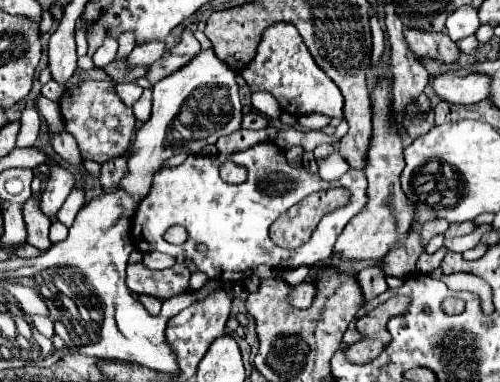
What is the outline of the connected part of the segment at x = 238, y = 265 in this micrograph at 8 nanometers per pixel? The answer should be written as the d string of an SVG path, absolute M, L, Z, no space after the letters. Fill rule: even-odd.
M258 143L242 153L234 153L234 163L248 171L248 179L240 185L226 183L220 177L220 165L224 163L224 159L226 155L188 155L182 165L164 167L160 169L160 173L156 173L152 181L152 193L148 193L148 197L140 201L140 209L136 209L132 225L136 249L140 249L142 253L160 251L170 257L182 255L192 259L194 265L208 275L208 279L238 283L248 279L252 275L252 269L258 265L268 265L274 269L300 265L310 267L316 261L330 257L336 237L366 203L366 177L362 171L350 169L338 181L328 183L304 169L290 167L284 153L274 143ZM334 187L344 187L350 191L348 205L324 213L306 245L300 245L296 249L280 249L270 239L270 225L284 211L288 211L310 193ZM174 225L182 225L188 231L186 243L172 245L164 239L164 233ZM198 243L204 243L208 247L208 255L196 251Z

